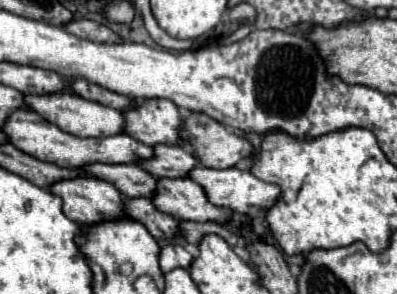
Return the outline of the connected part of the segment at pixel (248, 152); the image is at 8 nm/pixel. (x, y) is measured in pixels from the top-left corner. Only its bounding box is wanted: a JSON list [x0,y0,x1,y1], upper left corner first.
[184,112,252,168]

